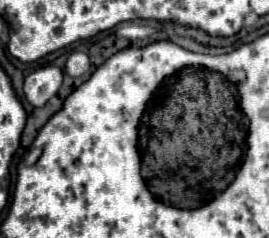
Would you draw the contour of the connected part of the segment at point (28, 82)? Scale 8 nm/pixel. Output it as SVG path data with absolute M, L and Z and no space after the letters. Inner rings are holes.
M57 66L39 68L25 78L25 86L23 86L25 98L33 106L43 106L49 98L57 94L57 86L61 86L61 80L63 80L61 68Z

